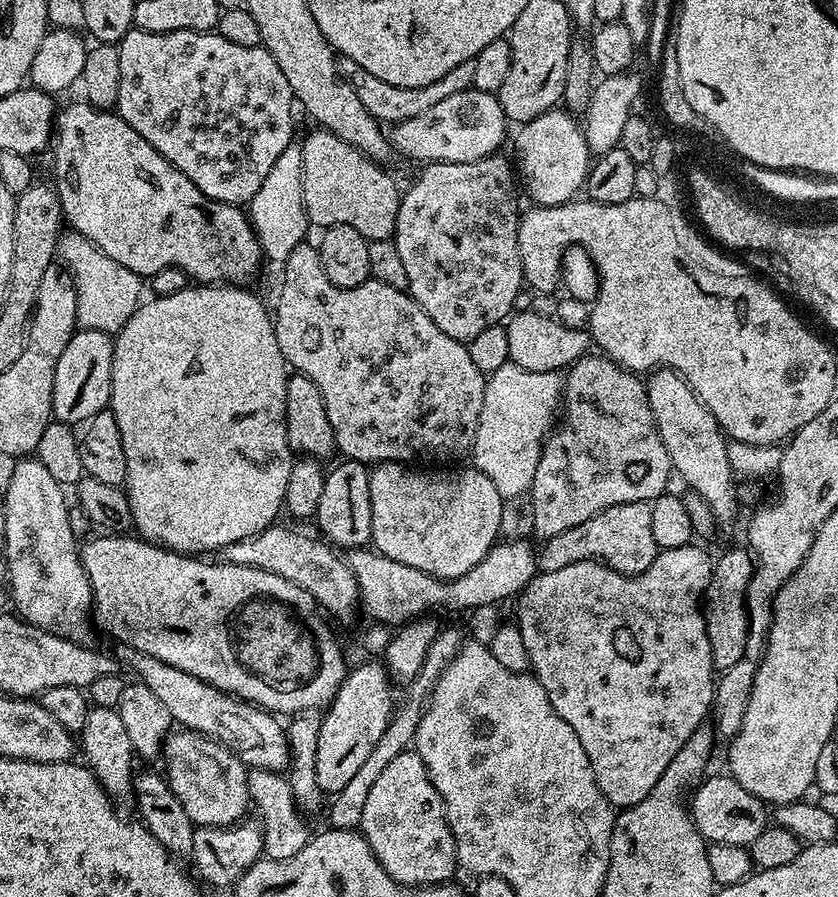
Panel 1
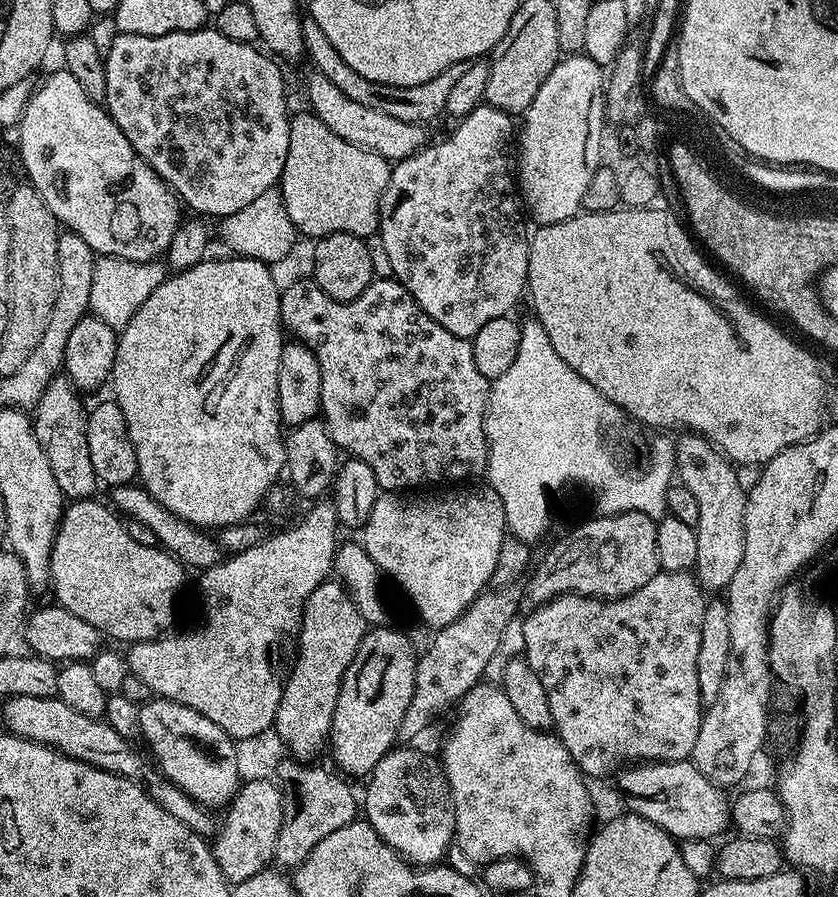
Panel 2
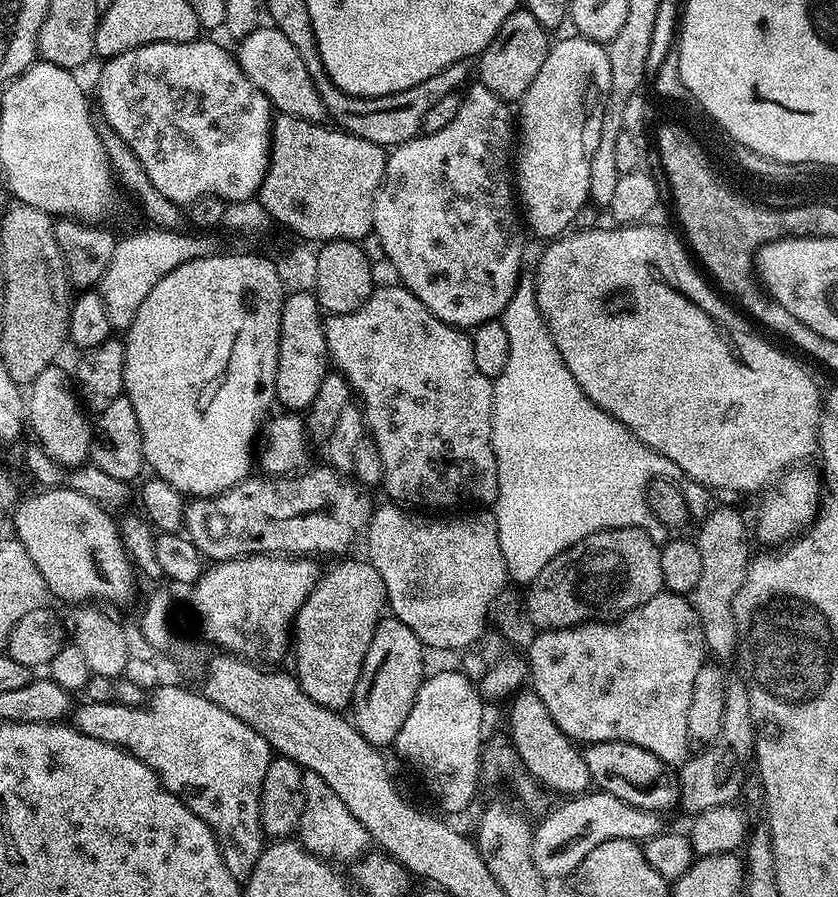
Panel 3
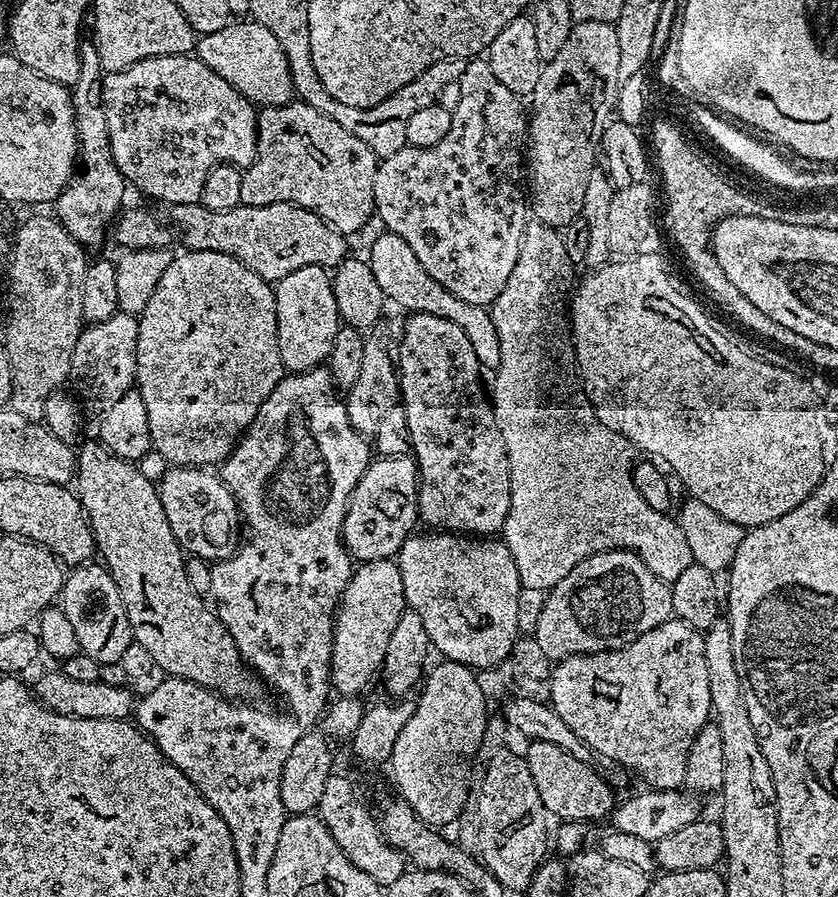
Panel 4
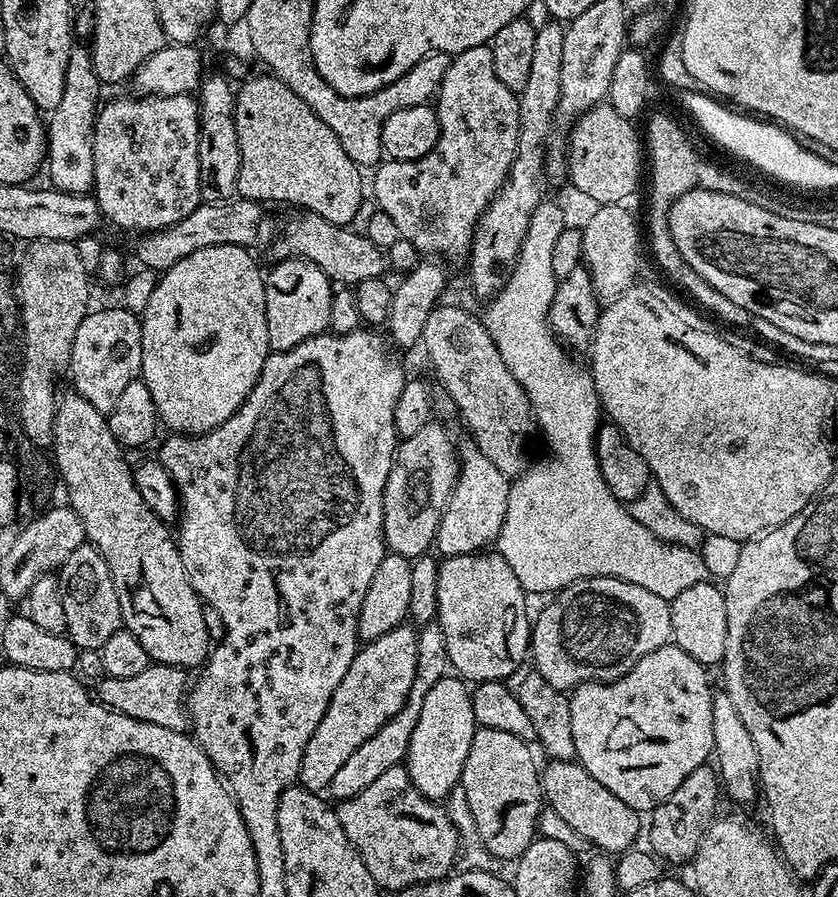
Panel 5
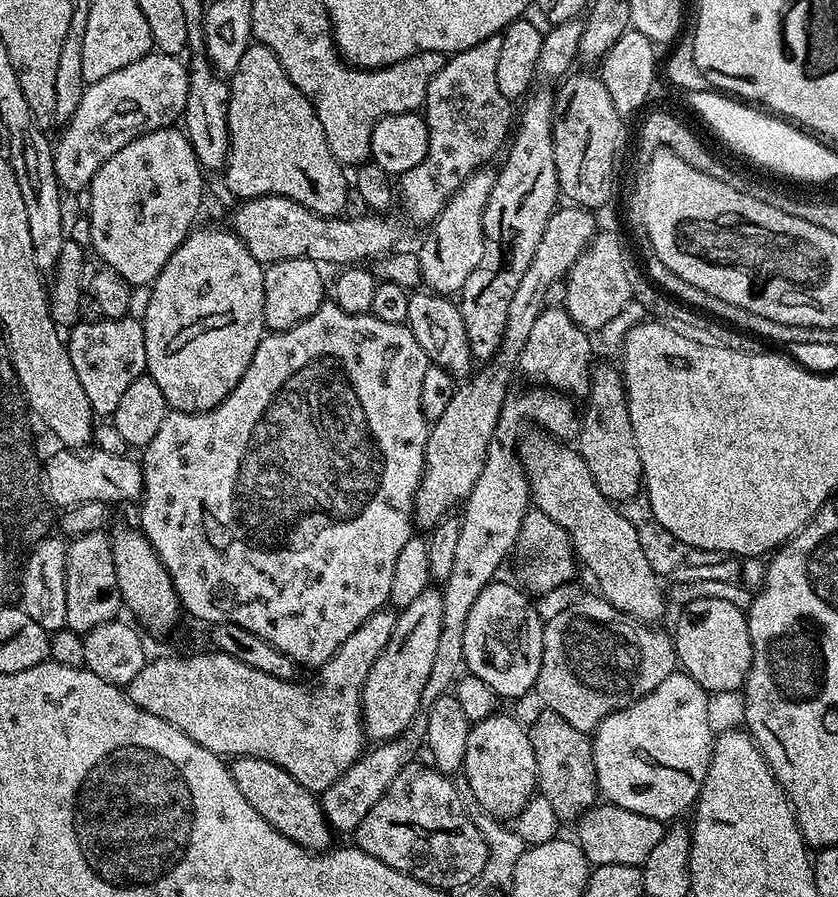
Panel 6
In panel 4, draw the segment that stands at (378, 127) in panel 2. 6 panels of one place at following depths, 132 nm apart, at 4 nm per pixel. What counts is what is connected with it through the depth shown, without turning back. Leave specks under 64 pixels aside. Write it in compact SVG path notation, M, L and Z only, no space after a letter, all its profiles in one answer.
M251 18L230 22L222 30L214 30L214 34L200 36L194 55L210 70L214 70L214 74L226 78L234 90L238 90L254 105L269 108L287 104L293 99L290 66L286 62L286 54L282 54L282 46L278 46L278 38L274 38L266 26Z

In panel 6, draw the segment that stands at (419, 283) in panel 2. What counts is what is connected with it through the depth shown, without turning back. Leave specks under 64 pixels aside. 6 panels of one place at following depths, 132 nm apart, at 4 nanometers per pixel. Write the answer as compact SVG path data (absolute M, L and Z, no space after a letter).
M498 35L449 55L426 90L422 115L428 124L428 153L414 170L406 170L398 177L398 200L404 203L409 218L416 224L431 225L449 198L479 168L491 165L491 160L501 155L509 139L514 124L514 104L498 90L498 53L501 51L502 35Z

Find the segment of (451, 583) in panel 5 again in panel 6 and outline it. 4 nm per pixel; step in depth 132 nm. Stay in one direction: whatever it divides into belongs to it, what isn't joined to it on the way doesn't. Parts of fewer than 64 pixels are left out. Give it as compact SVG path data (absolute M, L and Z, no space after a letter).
M500 583L488 584L482 590L482 594L478 594L478 600L474 602L474 606L470 606L470 618L466 618L466 630L462 634L464 668L471 675L482 678L486 686L496 691L497 697L524 696L535 689L538 670L542 666L542 638L545 621L541 620L539 614L536 613L535 603L519 587L516 589L512 584Z

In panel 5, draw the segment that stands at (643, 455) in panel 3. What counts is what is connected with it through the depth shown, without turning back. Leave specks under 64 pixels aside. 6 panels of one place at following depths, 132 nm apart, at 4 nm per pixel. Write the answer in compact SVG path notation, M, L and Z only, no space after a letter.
M551 198L541 200L530 218L522 250L506 286L483 305L482 319L486 330L490 338L494 338L494 346L498 346L502 362L506 362L510 374L514 374L514 378L526 390L535 427L548 443L548 456L542 457L537 464L536 461L529 463L523 474L511 481L506 522L502 522L495 547L500 556L510 562L510 570L514 570L514 578L518 578L525 592L555 594L579 580L613 576L634 582L634 586L642 586L650 590L650 594L658 594L658 598L671 602L678 598L678 594L682 594L682 590L698 586L698 582L708 580L710 575L697 549L665 544L663 540L650 534L650 530L646 530L642 522L637 522L629 514L625 501L610 494L606 478L602 478L596 457L596 432L602 423L600 395L596 393L591 371L568 357L569 349L552 331L548 322L558 283L554 266L550 263L550 253L554 251L554 238L562 234L564 227L566 220L563 210Z

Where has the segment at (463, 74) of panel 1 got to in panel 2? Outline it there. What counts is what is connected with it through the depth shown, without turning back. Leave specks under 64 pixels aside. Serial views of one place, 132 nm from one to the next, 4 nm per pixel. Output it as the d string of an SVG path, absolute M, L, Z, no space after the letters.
M305 15L301 19L301 28L304 51L307 59L312 59L311 67L315 71L330 78L330 82L334 82L334 86L338 86L338 90L342 90L342 94L346 94L346 98L354 98L354 102L362 102L362 106L370 106L370 110L382 110L382 114L391 114L394 118L402 118L402 122L424 124L429 122L428 120L434 119L436 115L441 115L446 106L446 98L450 95L450 89L458 82L458 77L468 69L468 64L455 64L450 66L450 70L442 70L442 74L438 74L438 78L430 78L430 82L422 82L422 86L390 86L389 84L370 82L370 78L362 78L362 74L358 74L354 70L350 70L350 66L346 66L346 62L340 57L338 50L334 50L334 46L330 46L330 38L326 38L326 34L322 34L318 22L314 22L312 16Z

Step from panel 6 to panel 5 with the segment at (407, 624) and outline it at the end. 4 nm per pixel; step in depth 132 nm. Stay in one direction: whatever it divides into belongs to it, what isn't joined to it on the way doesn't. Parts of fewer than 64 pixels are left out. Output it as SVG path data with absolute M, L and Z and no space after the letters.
M401 626L382 634L382 638L365 643L357 651L354 662L350 662L350 670L346 670L346 678L338 682L338 690L334 690L334 698L330 698L330 706L326 706L326 714L322 714L322 722L318 722L318 730L314 730L310 742L306 742L299 787L327 793L342 762L346 762L346 758L366 742L366 738L378 734L388 719L402 710L410 686L414 686L417 635L415 627Z

